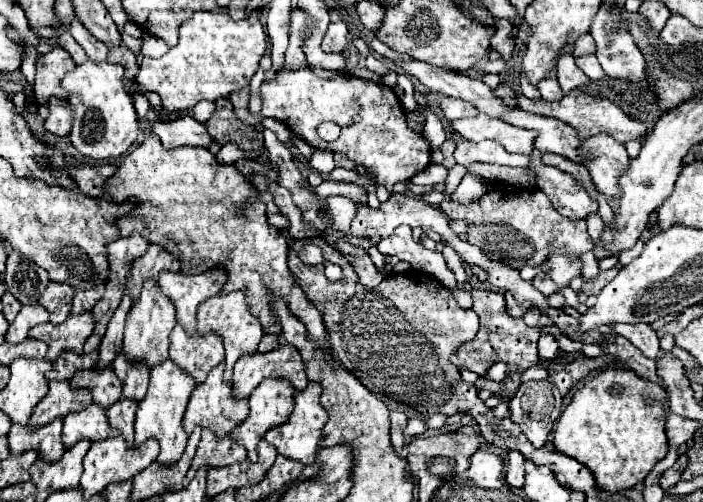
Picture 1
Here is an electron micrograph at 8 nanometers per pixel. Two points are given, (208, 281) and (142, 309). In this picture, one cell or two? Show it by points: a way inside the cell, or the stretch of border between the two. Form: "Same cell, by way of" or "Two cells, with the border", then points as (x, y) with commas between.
Two cells, with the border (158, 279), (159, 286), (161, 287), (163, 294), (165, 294), (165, 296), (168, 296), (173, 301), (174, 307), (176, 308), (176, 317), (178, 323)

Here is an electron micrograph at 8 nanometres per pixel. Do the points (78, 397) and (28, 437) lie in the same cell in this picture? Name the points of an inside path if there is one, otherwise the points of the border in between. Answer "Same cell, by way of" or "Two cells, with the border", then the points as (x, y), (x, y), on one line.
Two cells, with the border (28, 424), (30, 427), (44, 427), (45, 424), (49, 424), (49, 422), (52, 422), (54, 419), (62, 419)

